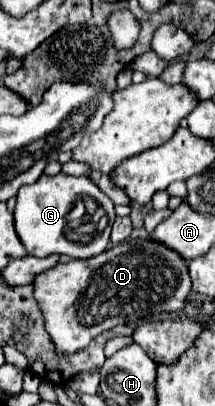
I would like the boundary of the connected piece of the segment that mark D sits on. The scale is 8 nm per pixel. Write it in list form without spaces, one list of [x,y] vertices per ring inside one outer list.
[[[129,240],[123,244],[117,244],[103,254],[89,258],[89,260],[71,260],[69,264],[57,264],[49,268],[47,272],[39,274],[33,280],[33,296],[43,312],[45,328],[57,348],[63,356],[75,354],[77,350],[85,348],[95,336],[101,332],[119,326],[119,324],[139,324],[145,316],[151,316],[155,312],[177,312],[183,308],[187,294],[191,292],[191,278],[185,260],[171,252],[169,248],[145,240]]]

